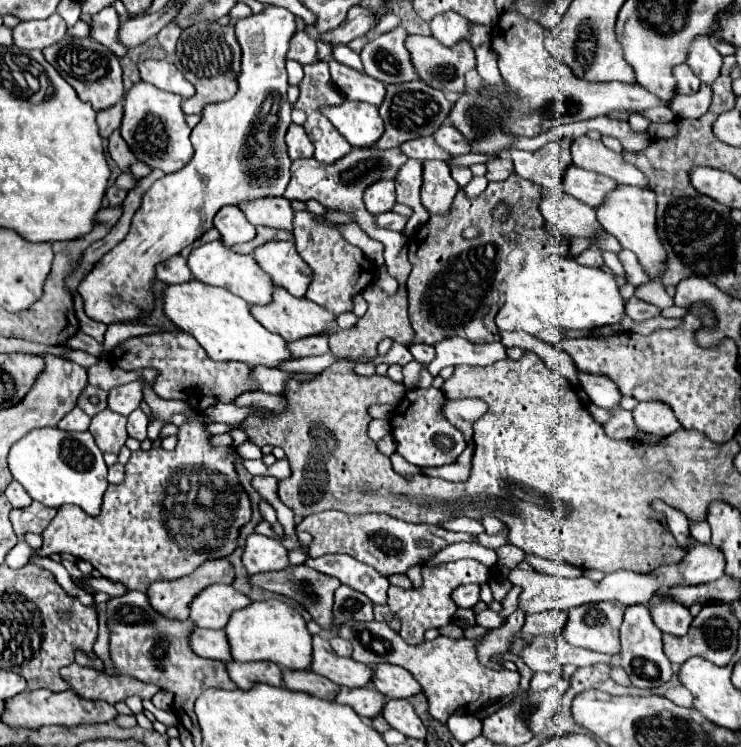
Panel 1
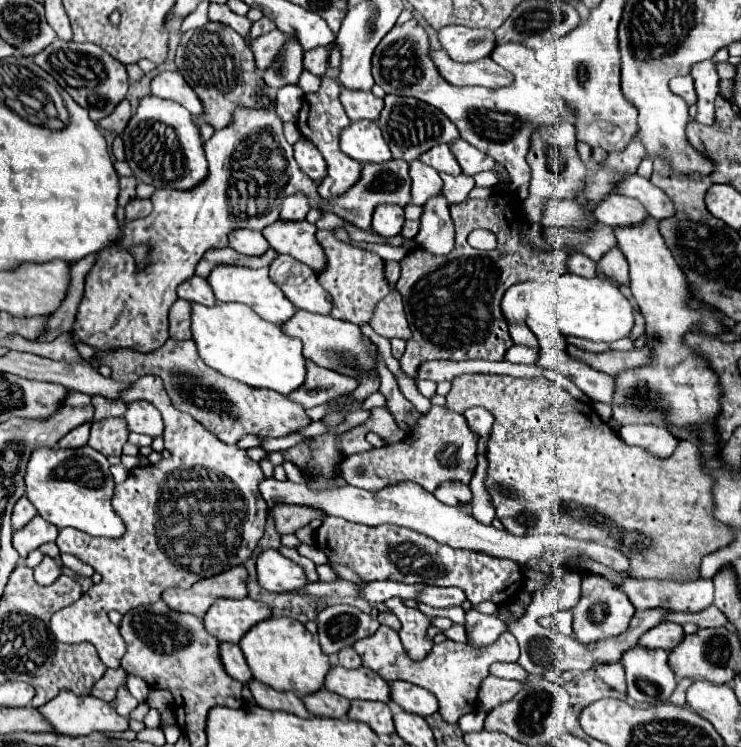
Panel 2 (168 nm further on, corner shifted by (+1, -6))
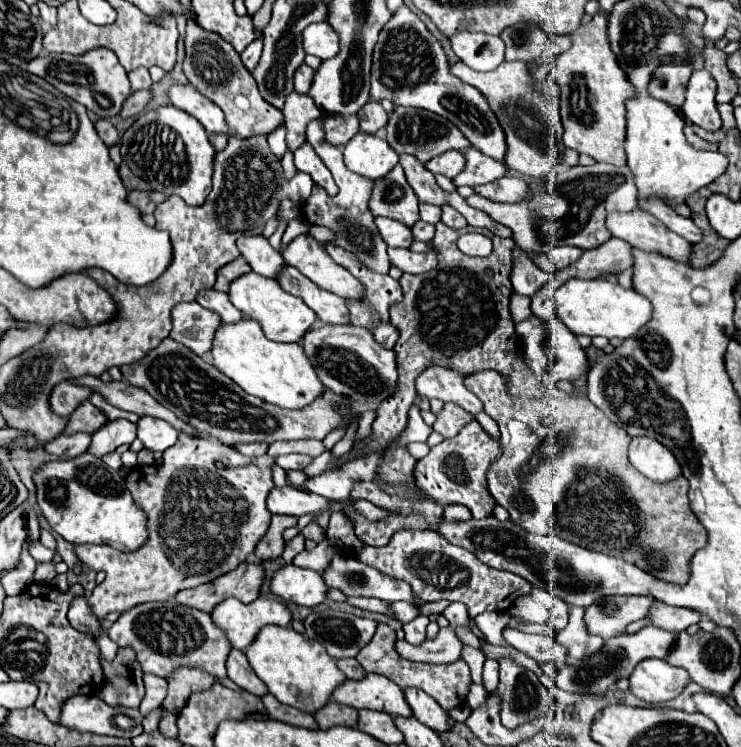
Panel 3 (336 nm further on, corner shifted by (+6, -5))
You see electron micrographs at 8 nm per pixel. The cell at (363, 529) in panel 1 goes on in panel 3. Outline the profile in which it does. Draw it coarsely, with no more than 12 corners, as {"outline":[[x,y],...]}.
{"outline":[[400,529],[348,555],[460,601],[470,617],[526,595],[524,577],[488,567],[432,531]]}

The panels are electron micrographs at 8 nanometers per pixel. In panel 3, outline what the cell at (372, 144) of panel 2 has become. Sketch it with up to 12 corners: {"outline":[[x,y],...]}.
{"outline":[[358,131],[344,163],[376,181],[398,163],[382,137]]}

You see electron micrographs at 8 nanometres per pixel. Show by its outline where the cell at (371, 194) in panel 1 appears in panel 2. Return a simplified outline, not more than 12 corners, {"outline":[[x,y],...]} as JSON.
{"outline":[[377,206],[373,230],[385,238],[401,234],[403,208]]}

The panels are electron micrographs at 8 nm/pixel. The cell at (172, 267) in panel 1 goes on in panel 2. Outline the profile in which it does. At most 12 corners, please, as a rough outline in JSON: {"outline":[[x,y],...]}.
{"outline":[[203,278],[179,286],[179,298],[215,306],[217,298]]}

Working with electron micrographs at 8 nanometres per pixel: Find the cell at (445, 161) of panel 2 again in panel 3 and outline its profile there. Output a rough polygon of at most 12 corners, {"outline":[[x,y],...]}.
{"outline":[[446,151],[426,169],[454,179],[464,169],[460,151]]}

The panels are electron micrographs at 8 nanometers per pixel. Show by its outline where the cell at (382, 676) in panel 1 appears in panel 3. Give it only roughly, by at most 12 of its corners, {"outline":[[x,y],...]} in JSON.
{"outline":[[404,689],[412,715],[434,731],[450,727],[448,713],[428,693]]}

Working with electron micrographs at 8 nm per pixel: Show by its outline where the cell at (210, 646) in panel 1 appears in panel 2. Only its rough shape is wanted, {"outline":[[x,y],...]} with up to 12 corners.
{"outline":[[221,644],[229,676],[249,684],[253,674],[237,644]]}

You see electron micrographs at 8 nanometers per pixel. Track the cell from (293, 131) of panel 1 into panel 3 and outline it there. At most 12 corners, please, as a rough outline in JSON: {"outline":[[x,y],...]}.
{"outline":[[310,143],[294,151],[294,165],[336,195],[336,183]]}

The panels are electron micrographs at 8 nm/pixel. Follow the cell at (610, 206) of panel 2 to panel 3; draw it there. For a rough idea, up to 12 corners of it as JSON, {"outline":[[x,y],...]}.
{"outline":[[642,209],[610,213],[606,227],[632,247],[688,263],[690,243]]}

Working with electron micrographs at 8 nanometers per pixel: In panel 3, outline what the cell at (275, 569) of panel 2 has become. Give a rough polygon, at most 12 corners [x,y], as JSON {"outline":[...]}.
{"outline":[[292,563],[274,571],[270,591],[314,607],[326,599],[322,575]]}

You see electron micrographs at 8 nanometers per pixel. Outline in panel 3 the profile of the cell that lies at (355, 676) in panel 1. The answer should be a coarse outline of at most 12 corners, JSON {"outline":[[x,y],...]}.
{"outline":[[378,673],[346,679],[332,699],[410,717],[402,689]]}

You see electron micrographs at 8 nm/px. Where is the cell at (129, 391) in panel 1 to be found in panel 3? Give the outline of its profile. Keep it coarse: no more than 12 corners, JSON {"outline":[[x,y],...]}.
{"outline":[[140,417],[138,439],[152,451],[164,451],[178,431],[156,417]]}

